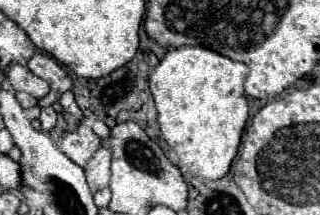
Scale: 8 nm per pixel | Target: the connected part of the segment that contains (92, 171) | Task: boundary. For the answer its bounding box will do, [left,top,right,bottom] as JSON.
[86,143,112,187]

